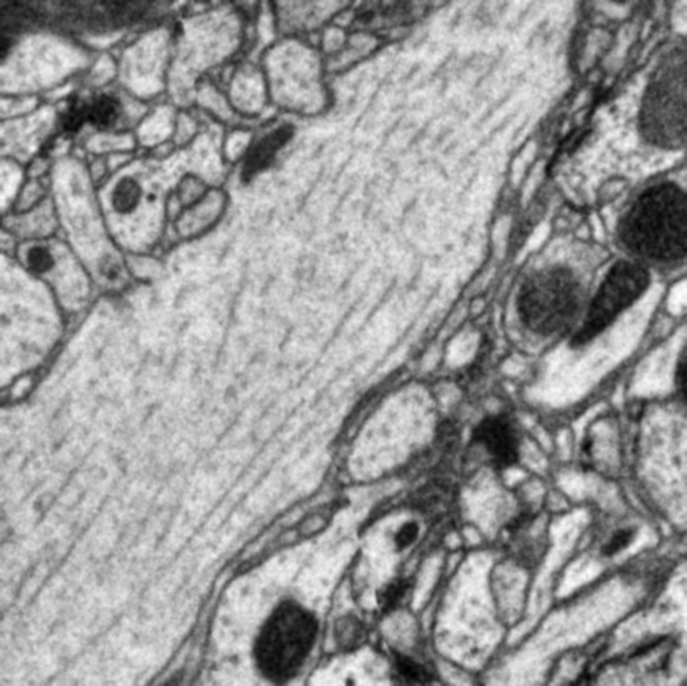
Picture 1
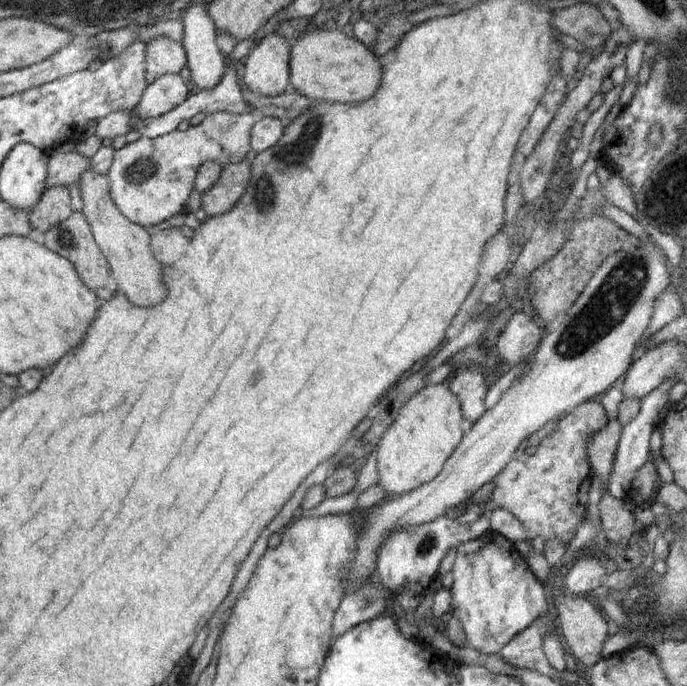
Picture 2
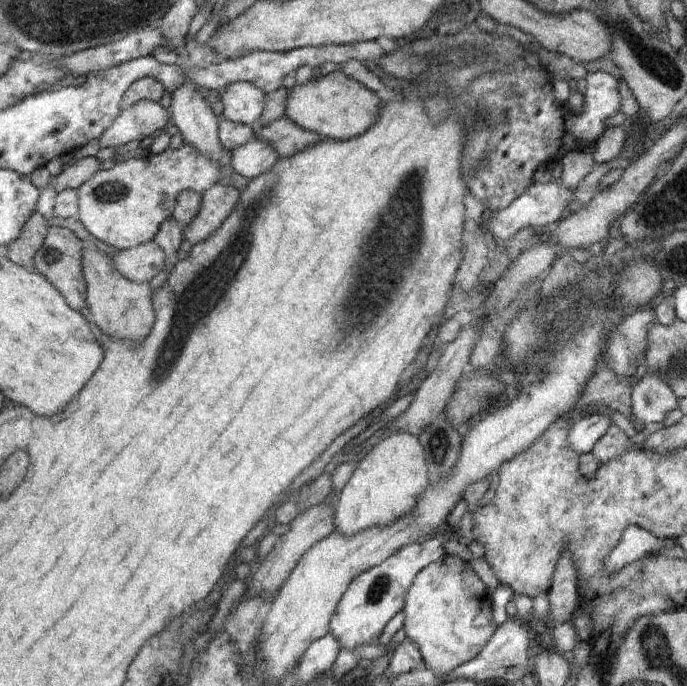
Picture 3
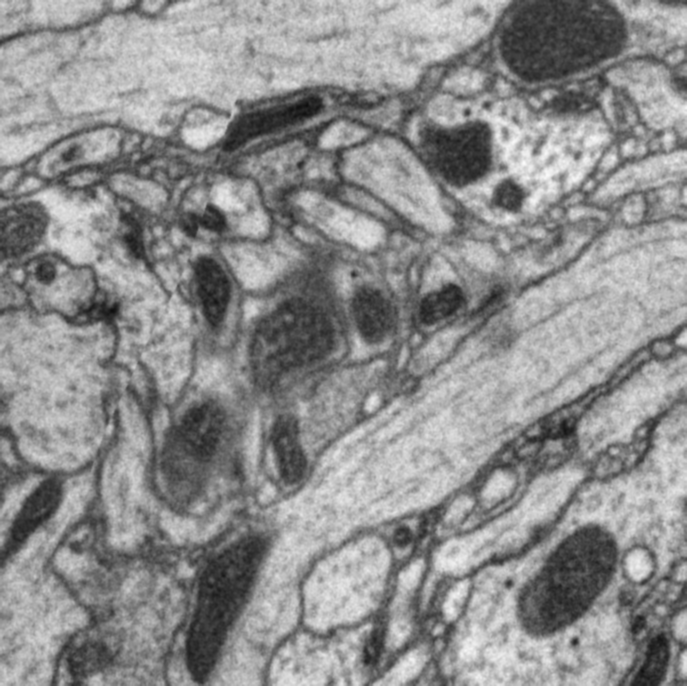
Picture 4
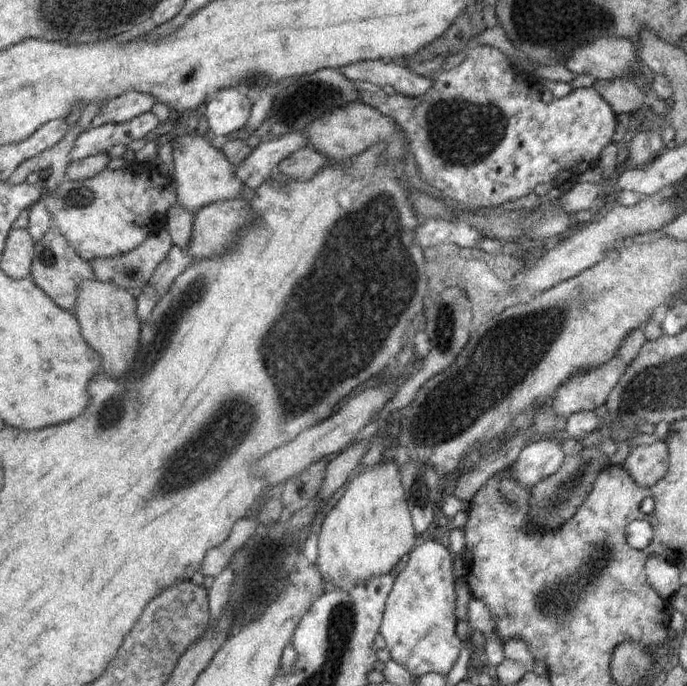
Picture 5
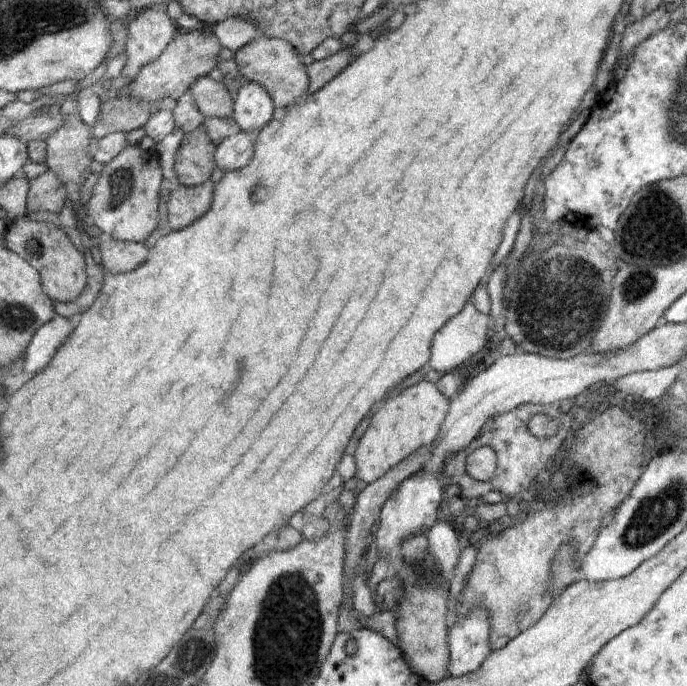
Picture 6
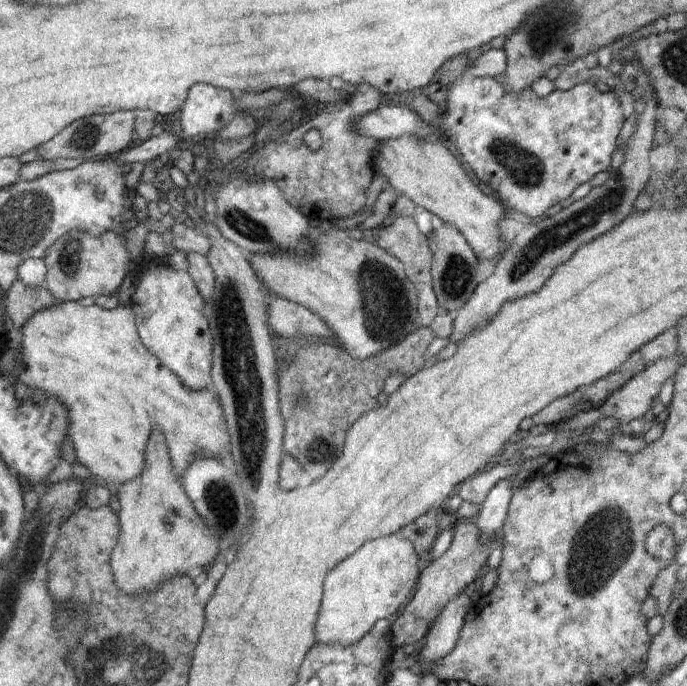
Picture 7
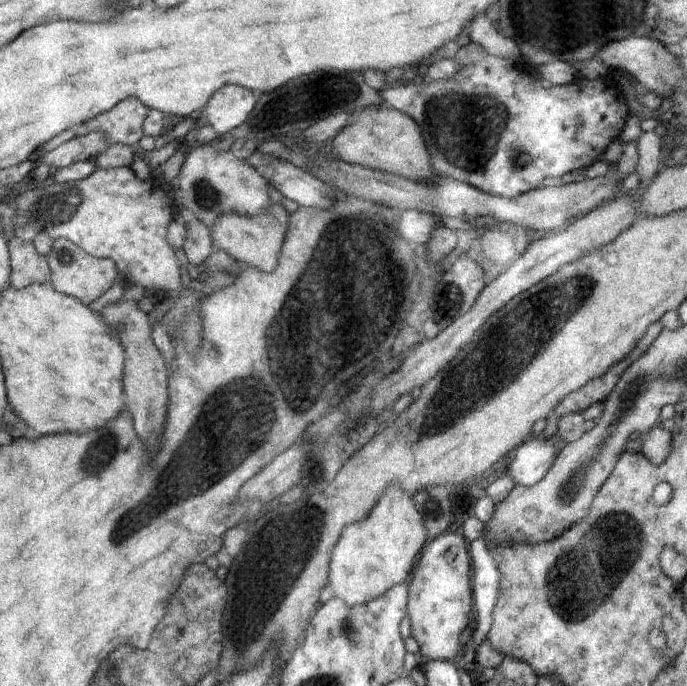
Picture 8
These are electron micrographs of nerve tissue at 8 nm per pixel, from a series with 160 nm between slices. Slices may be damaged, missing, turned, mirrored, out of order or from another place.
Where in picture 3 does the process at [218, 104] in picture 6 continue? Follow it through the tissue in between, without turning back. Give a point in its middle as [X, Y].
[286, 138]

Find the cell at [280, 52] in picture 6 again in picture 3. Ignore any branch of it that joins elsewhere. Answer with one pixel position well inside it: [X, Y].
[336, 106]

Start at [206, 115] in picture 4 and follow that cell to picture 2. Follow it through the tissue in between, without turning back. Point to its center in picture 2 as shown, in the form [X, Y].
[267, 73]

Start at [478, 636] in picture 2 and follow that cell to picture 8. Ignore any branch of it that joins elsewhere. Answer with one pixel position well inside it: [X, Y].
[440, 593]

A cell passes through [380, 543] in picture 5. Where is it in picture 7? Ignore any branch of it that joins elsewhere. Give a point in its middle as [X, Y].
[371, 586]

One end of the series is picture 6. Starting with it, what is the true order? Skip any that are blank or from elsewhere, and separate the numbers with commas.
6, 1, 2, 3, 5, 8, 4, 7

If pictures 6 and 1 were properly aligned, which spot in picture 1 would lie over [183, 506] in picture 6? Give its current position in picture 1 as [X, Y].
[185, 514]

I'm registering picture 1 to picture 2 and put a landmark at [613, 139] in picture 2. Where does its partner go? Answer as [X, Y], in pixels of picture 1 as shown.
[591, 164]

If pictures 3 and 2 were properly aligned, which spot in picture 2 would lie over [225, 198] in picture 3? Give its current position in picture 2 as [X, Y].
[246, 176]

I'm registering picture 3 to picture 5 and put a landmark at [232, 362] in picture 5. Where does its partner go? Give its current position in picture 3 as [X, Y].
[247, 356]

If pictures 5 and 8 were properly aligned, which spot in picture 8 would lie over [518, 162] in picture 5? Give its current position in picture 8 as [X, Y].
[529, 149]

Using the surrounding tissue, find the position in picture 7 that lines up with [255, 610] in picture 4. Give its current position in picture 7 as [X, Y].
[283, 600]

